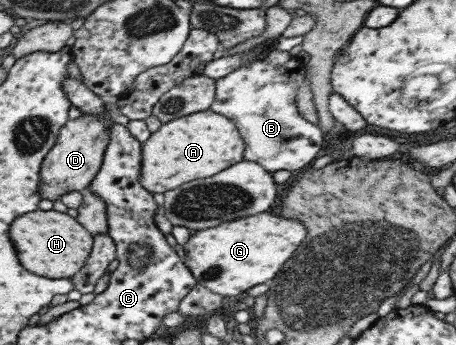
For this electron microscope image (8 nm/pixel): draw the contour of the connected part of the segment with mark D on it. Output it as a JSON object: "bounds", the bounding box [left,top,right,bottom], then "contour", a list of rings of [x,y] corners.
{"bounds":[38,107,112,201],"contour":[[[103,107],[98,115],[86,115],[80,113],[76,119],[68,121],[60,127],[54,145],[48,150],[40,164],[40,185],[38,193],[40,199],[56,201],[60,195],[68,191],[85,190],[90,181],[94,179],[100,165],[104,150],[106,149],[109,135],[107,127],[112,119],[108,116],[108,111]]]}

